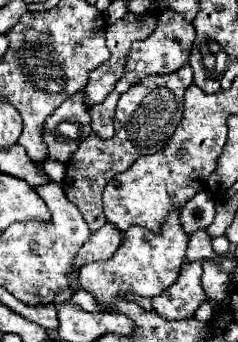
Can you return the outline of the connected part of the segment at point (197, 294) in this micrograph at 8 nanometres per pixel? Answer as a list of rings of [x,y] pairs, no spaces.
[[[184,261],[178,281],[152,299],[154,311],[162,315],[166,321],[182,321],[194,317],[196,309],[208,301],[200,277],[202,277],[202,263]]]

